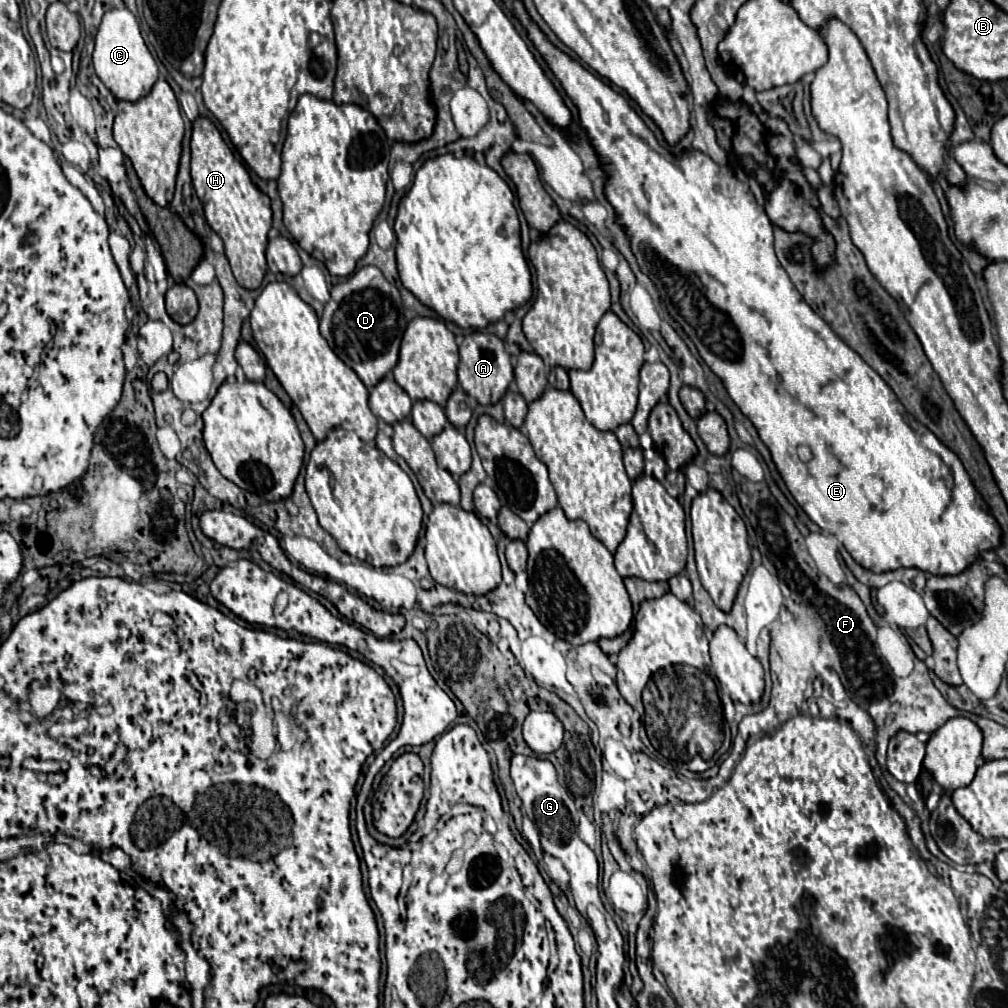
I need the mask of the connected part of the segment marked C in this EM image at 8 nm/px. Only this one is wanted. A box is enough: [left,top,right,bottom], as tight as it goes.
[93,9,157,101]

